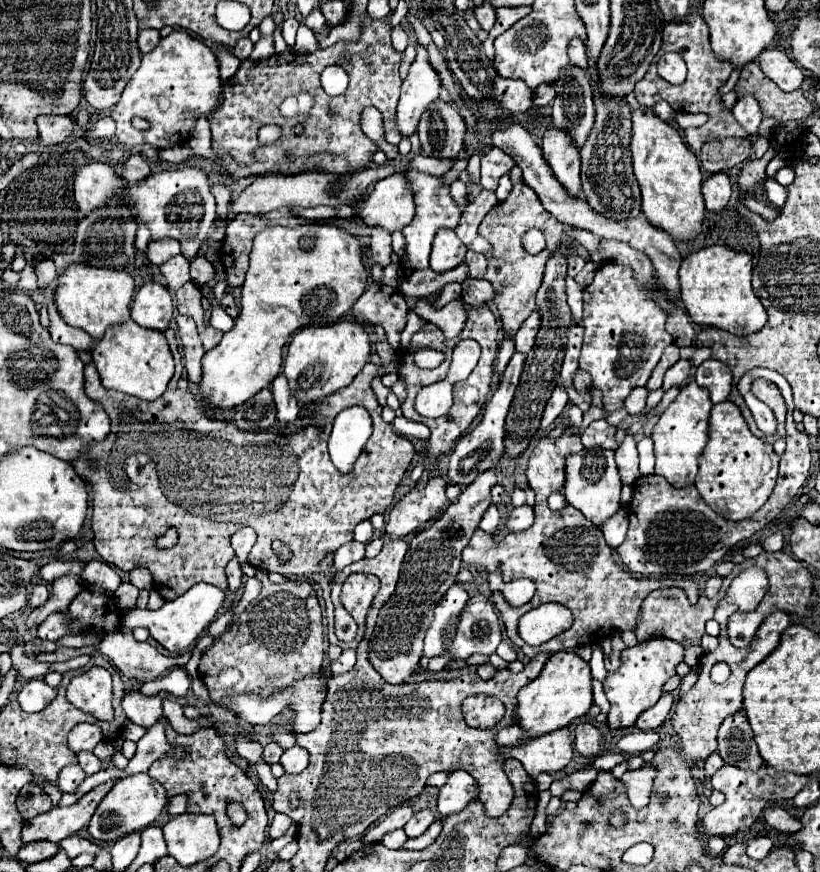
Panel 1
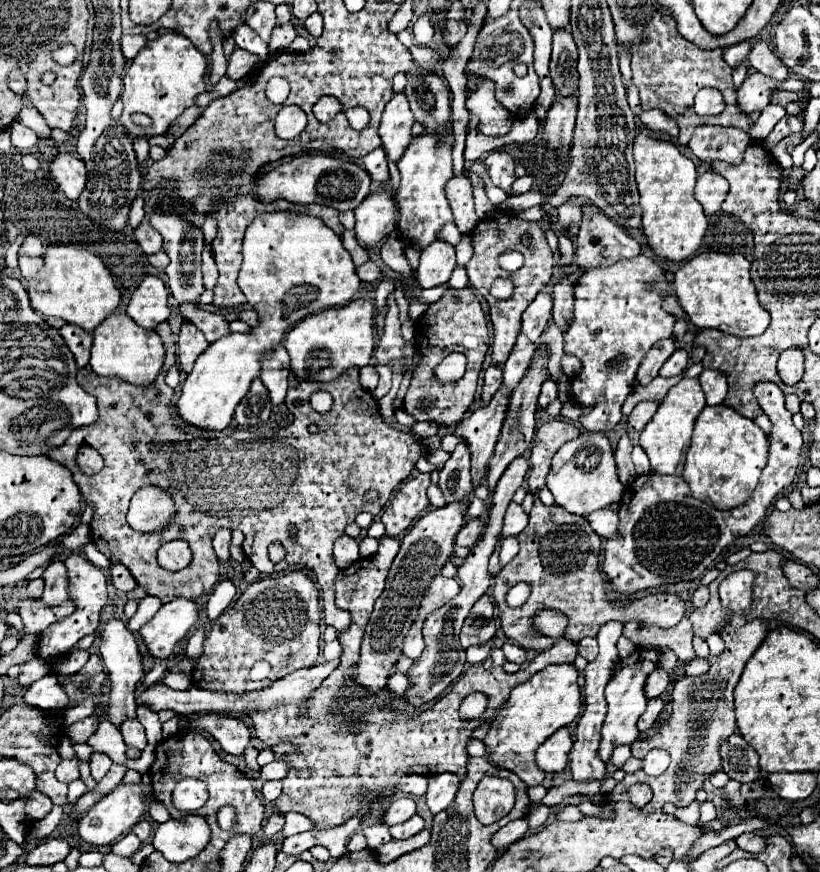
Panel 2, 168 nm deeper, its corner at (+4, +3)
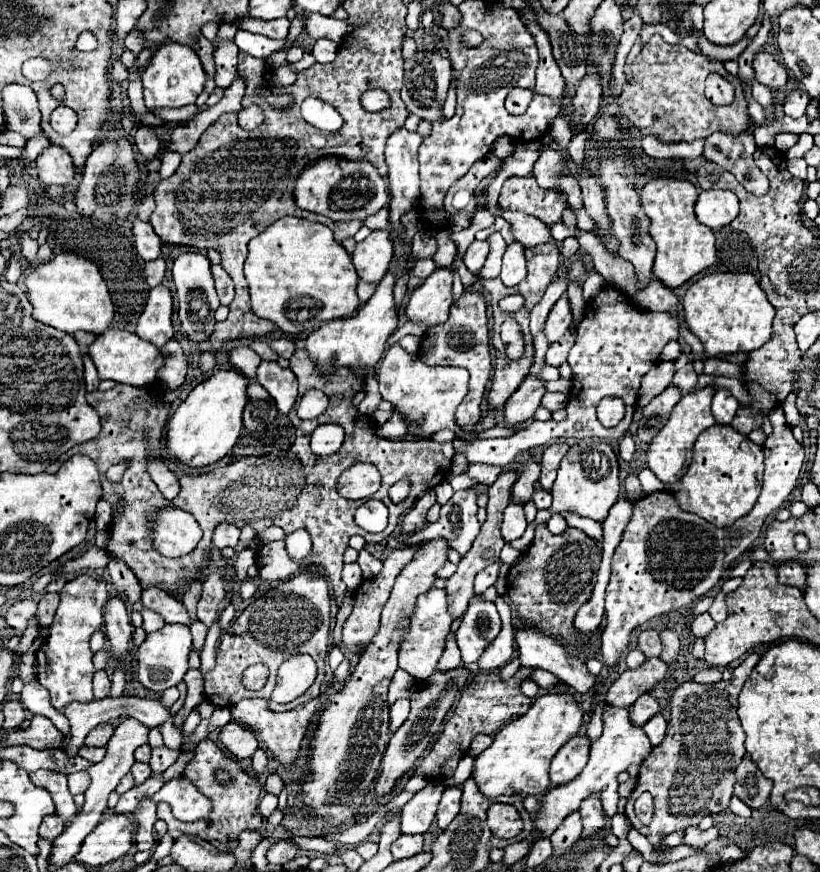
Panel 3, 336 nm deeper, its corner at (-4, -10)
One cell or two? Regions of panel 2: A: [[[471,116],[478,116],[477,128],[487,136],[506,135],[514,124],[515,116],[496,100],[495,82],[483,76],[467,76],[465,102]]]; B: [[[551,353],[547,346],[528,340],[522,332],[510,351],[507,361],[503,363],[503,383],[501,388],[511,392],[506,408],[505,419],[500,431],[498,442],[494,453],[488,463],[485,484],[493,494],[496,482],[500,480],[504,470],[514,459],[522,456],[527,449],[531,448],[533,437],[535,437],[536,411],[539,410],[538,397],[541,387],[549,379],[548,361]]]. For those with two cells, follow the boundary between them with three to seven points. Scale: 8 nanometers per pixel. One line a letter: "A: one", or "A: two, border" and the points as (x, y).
A: one
B: two, border (538, 343), (524, 374), (510, 391)

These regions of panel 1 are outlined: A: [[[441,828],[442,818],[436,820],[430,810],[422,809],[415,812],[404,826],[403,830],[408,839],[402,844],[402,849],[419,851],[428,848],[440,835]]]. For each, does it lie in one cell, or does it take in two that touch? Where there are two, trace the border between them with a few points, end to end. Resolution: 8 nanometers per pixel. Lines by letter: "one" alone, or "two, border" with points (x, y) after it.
A: two, border (435, 819), (421, 834), (408, 839)

